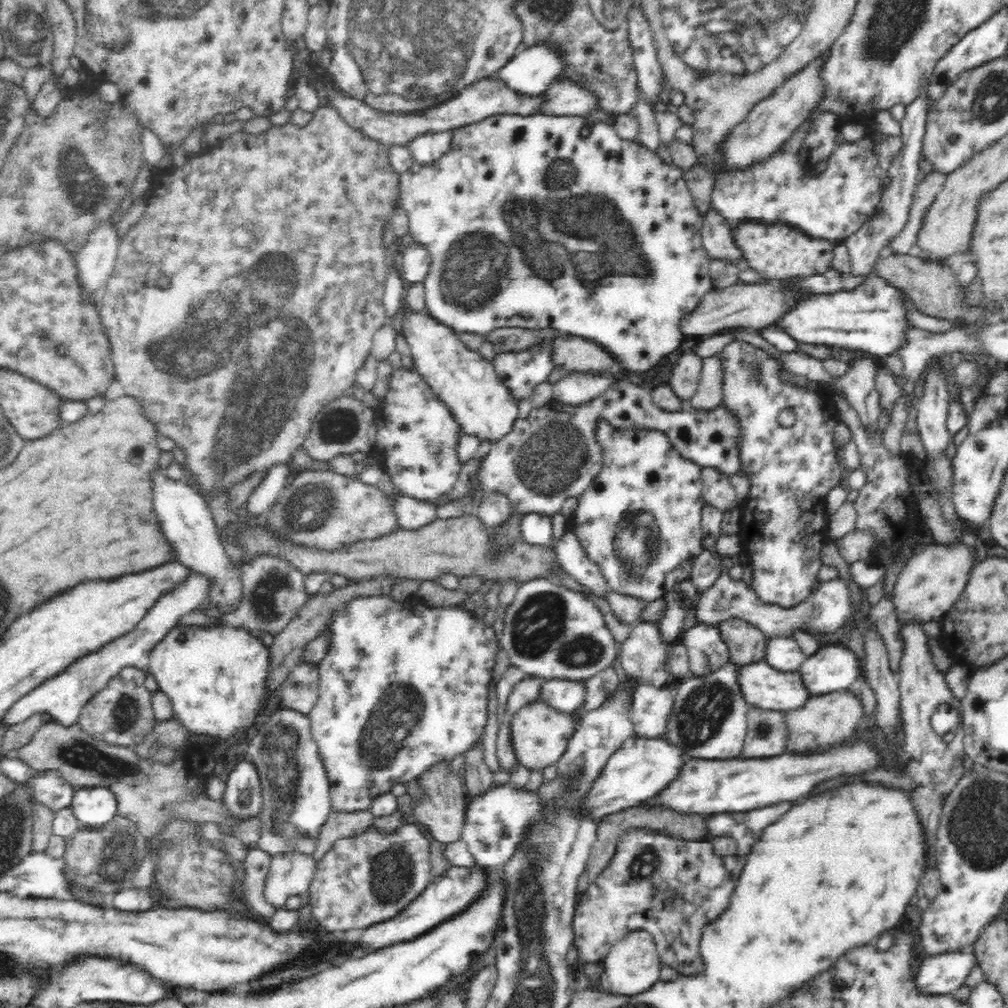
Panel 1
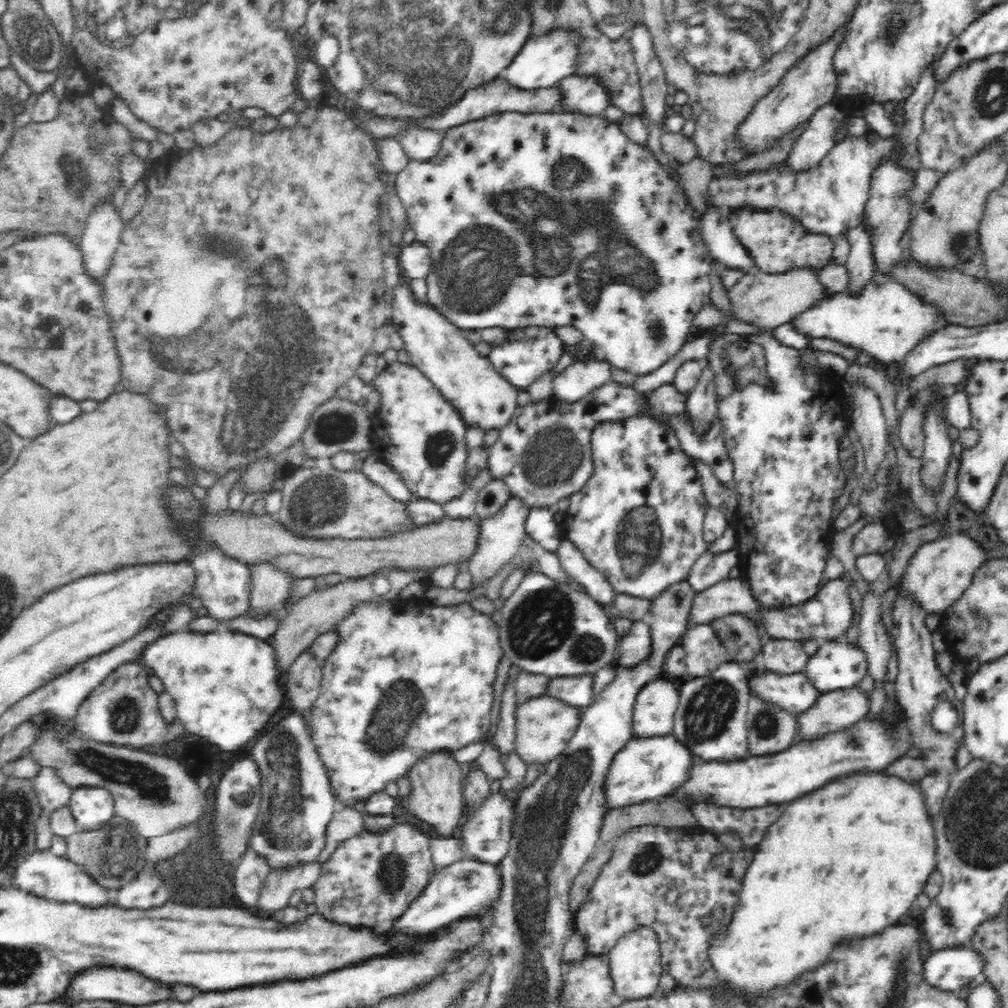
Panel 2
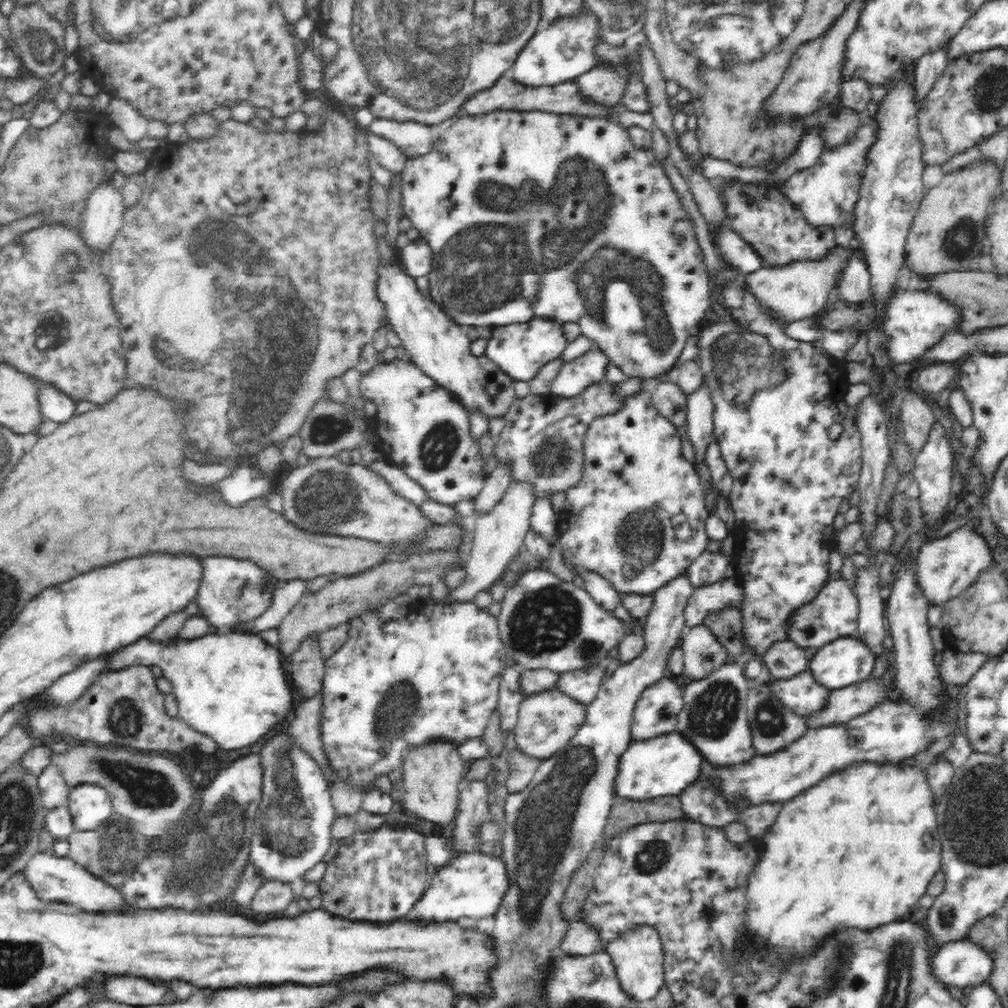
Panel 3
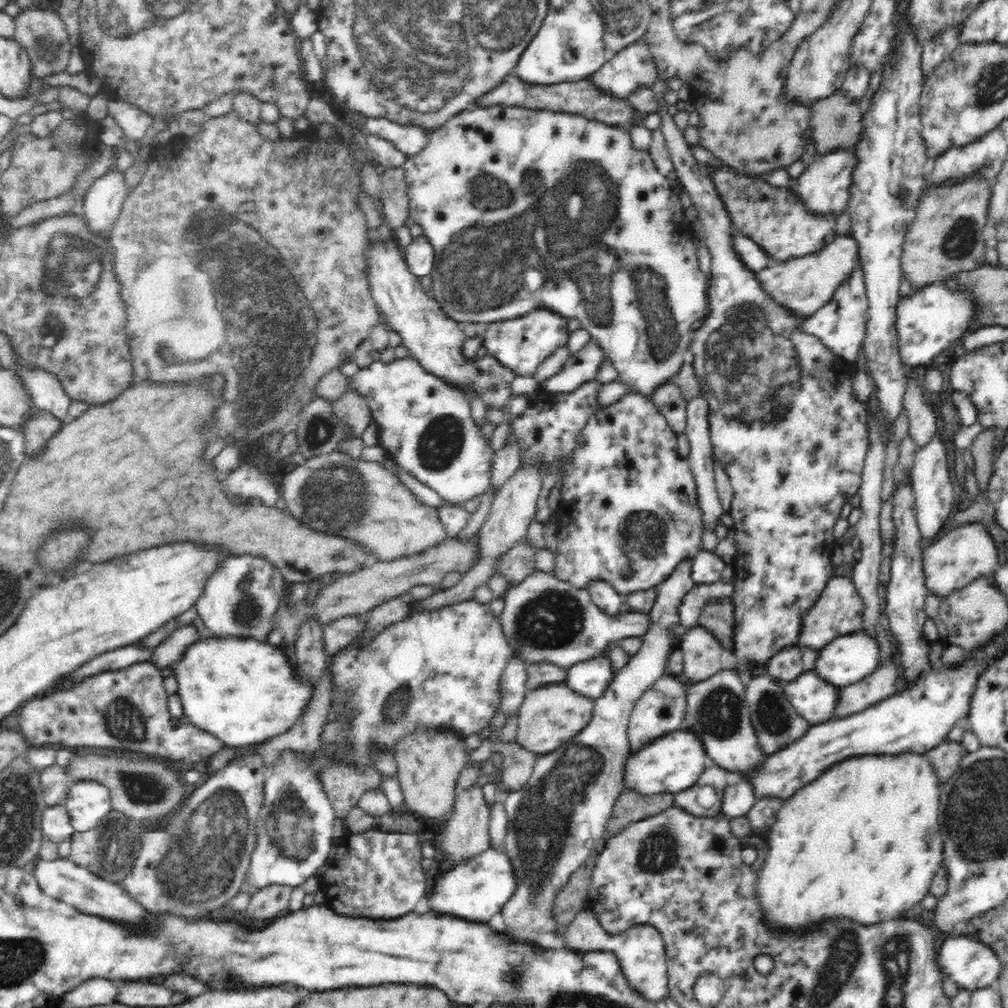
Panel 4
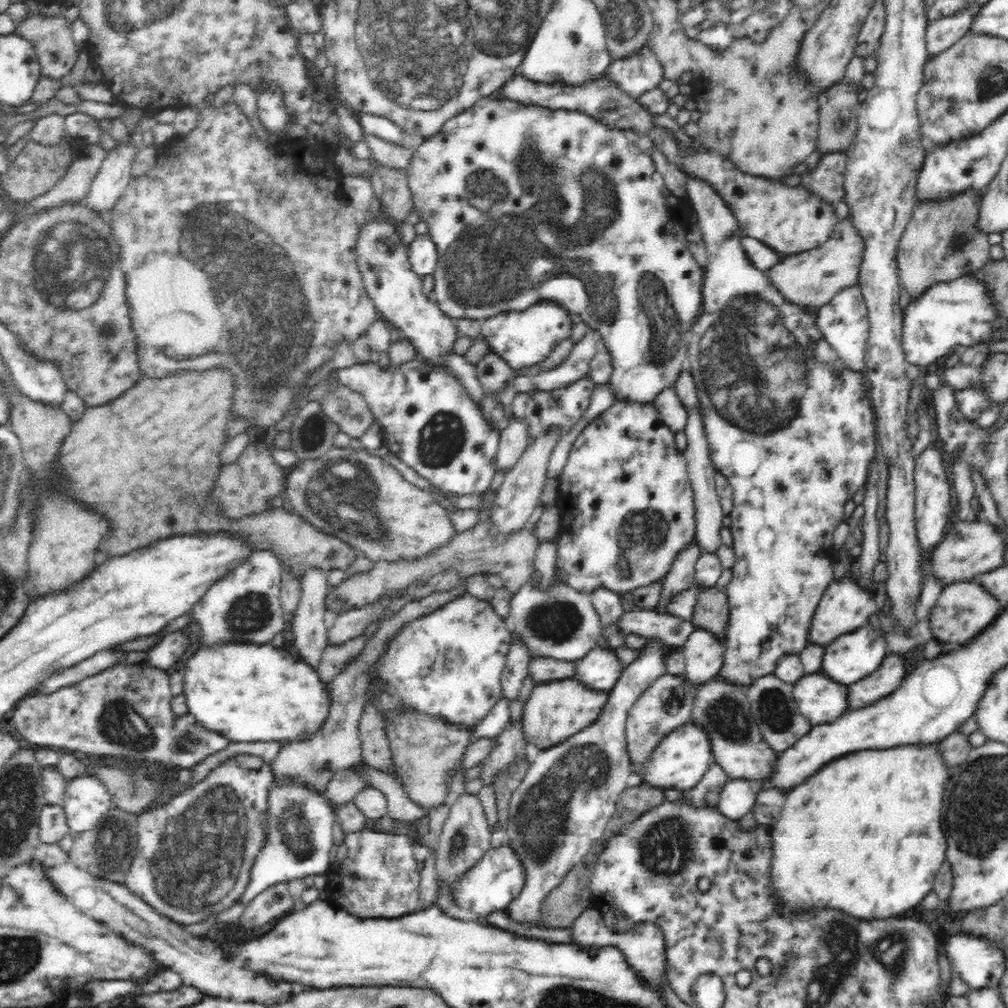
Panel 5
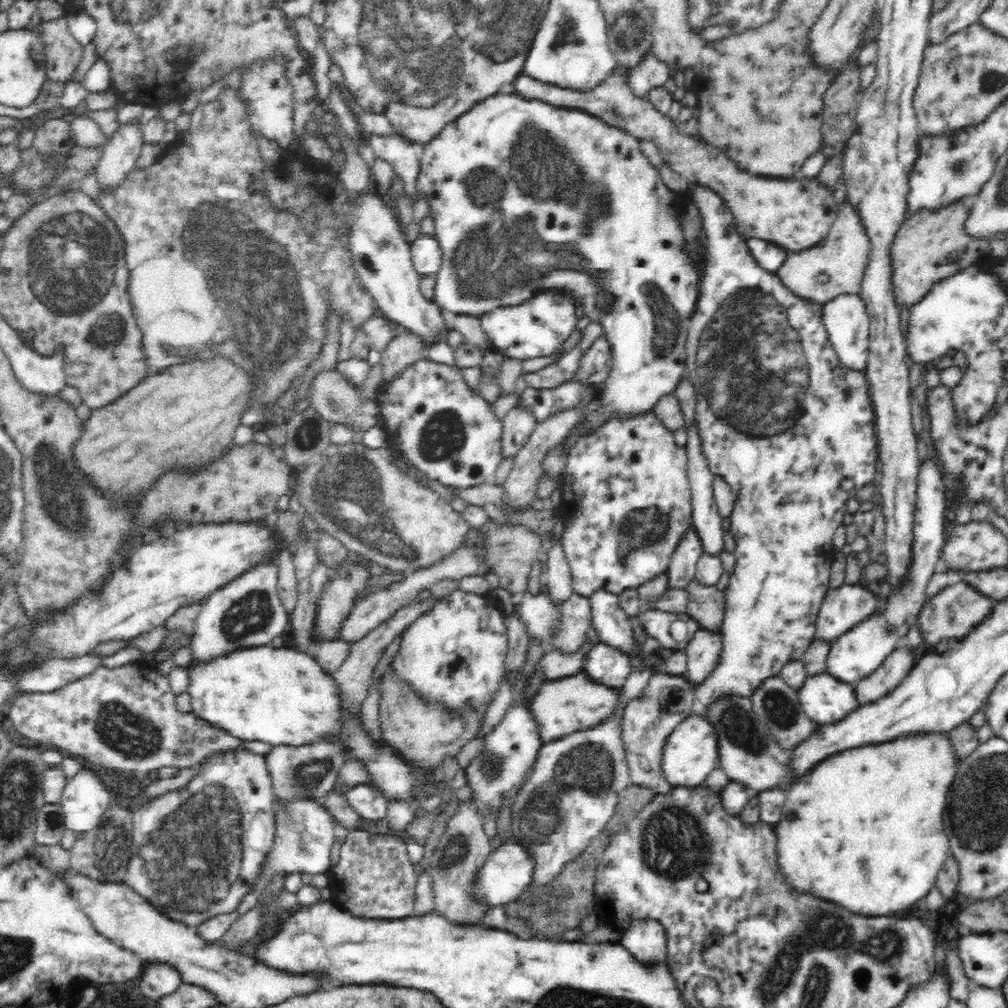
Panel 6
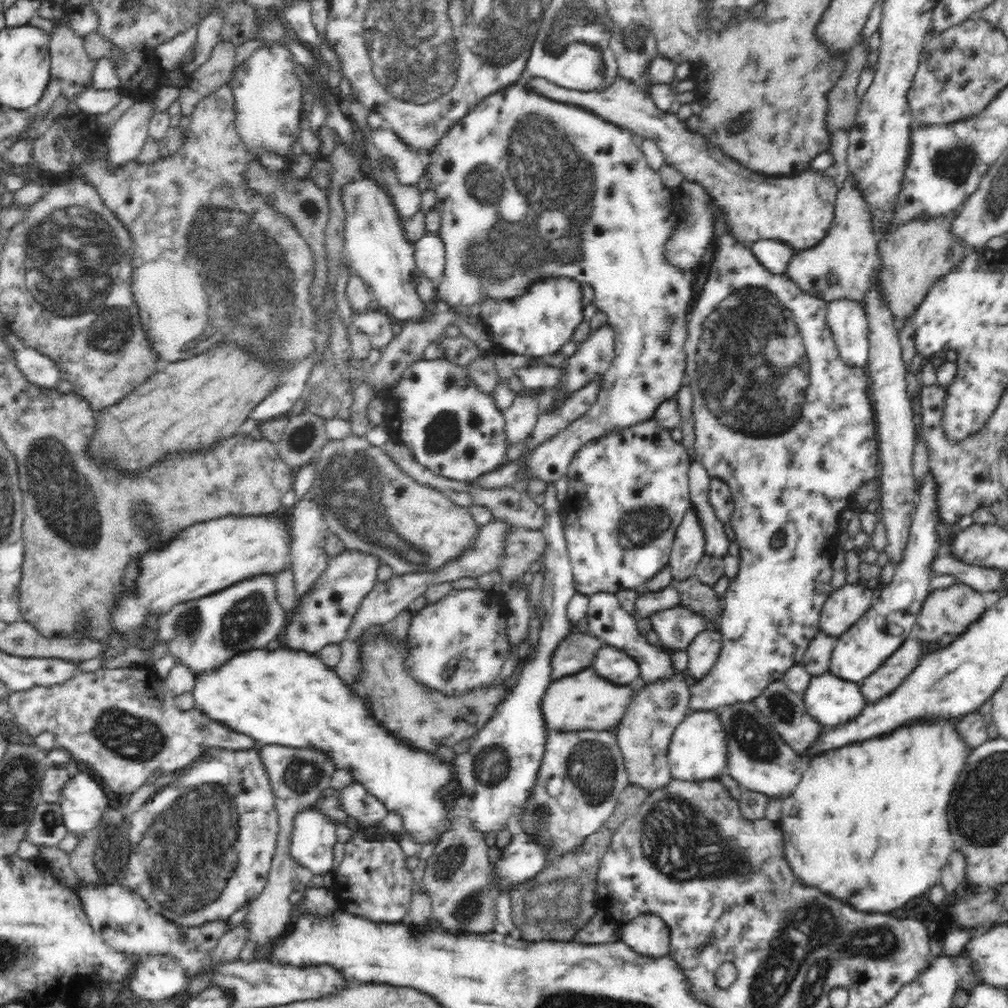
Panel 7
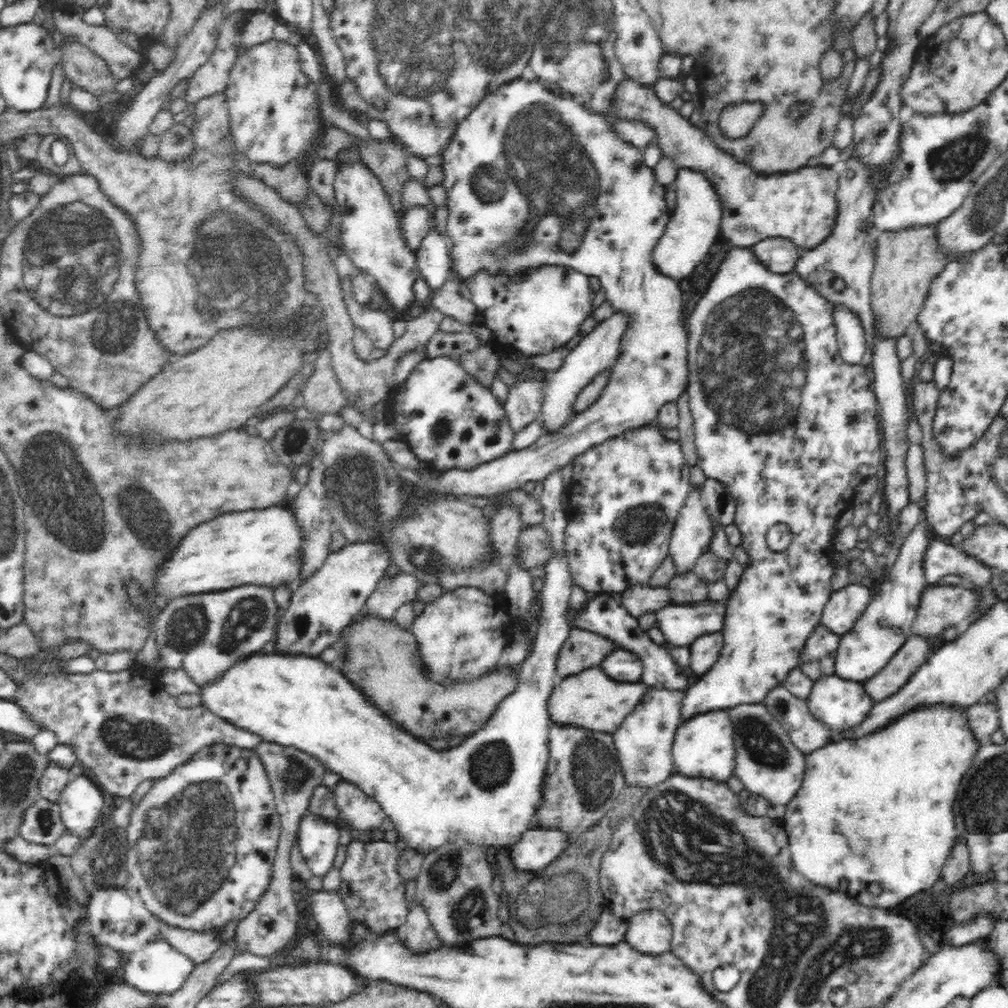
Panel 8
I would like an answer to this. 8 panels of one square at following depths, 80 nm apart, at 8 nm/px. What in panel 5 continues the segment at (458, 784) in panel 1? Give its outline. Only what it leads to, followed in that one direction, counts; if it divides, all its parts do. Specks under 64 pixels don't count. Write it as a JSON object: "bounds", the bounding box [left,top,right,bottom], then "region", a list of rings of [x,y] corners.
{"bounds":[385,713,472,810],"region":[[[418,713],[402,714],[385,728],[388,740],[391,742],[392,758],[395,773],[405,789],[408,799],[424,810],[440,808],[442,804],[450,803],[448,793],[448,778],[454,770],[462,766],[466,748],[470,746],[472,729],[464,726],[449,725],[440,718],[424,717]]]}

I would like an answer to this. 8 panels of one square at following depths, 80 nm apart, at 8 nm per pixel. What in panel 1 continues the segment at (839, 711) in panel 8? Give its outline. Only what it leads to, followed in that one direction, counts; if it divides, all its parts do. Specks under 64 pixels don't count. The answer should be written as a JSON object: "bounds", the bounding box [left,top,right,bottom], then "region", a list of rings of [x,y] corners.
{"bounds":[737,660,809,711],"region":[[[764,660],[754,662],[742,667],[737,667],[737,685],[739,686],[741,697],[752,709],[787,711],[795,709],[804,704],[809,697],[800,675],[797,671],[775,670]]]}

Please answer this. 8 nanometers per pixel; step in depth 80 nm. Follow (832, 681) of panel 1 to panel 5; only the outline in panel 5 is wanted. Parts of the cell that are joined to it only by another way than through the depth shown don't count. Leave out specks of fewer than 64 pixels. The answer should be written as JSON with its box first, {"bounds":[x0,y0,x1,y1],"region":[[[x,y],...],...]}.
{"bounds":[819,624,888,687],"region":[[[870,624],[835,638],[825,646],[819,673],[846,687],[862,680],[876,671],[881,661],[888,655],[885,639],[884,631]]]}

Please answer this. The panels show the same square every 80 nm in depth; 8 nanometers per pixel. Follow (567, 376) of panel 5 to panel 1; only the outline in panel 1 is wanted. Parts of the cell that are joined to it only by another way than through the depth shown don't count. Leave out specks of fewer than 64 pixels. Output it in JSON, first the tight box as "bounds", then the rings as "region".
{"bounds":[552,373,616,406],"region":[[[570,373],[552,383],[552,401],[566,406],[580,406],[604,394],[616,378],[612,374]]]}

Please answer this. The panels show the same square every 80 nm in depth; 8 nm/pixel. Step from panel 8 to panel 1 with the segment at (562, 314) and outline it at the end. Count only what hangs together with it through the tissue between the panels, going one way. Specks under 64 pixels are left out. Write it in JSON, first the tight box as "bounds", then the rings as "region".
{"bounds":[492,339,554,403],"region":[[[551,339],[524,352],[499,354],[492,362],[495,371],[518,403],[528,400],[540,382],[546,382],[554,370]]]}

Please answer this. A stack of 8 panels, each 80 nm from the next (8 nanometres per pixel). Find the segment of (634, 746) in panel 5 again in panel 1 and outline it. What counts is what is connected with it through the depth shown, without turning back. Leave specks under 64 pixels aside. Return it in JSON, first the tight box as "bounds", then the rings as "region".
{"bounds":[627,683,673,739],"region":[[[644,683],[632,688],[627,713],[636,736],[652,739],[663,734],[673,705],[672,694],[668,687],[656,688]]]}

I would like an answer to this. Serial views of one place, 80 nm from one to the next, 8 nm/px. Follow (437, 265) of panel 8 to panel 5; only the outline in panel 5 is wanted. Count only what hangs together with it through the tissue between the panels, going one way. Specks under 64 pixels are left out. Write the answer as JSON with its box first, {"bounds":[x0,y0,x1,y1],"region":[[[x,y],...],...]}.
{"bounds":[406,234,437,276],"region":[[[416,234],[406,247],[412,272],[421,276],[432,275],[437,263],[437,248],[430,237],[427,234]]]}

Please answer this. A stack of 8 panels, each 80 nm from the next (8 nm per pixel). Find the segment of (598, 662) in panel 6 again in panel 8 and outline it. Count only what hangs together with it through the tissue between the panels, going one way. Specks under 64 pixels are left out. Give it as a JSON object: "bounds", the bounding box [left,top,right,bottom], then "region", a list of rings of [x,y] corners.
{"bounds":[598,648,642,682],"region":[[[614,648],[598,666],[602,672],[616,682],[640,682],[642,663],[636,655],[624,649]]]}

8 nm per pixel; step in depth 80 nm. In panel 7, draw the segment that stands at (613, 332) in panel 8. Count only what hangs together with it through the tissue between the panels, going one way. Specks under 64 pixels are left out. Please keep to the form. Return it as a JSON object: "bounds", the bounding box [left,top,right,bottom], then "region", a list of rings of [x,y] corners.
{"bounds":[557,326,615,393],"region":[[[608,326],[591,332],[567,358],[568,368],[557,388],[564,390],[564,393],[572,393],[594,380],[601,381],[604,373],[610,370],[615,355],[613,340],[614,333]]]}

